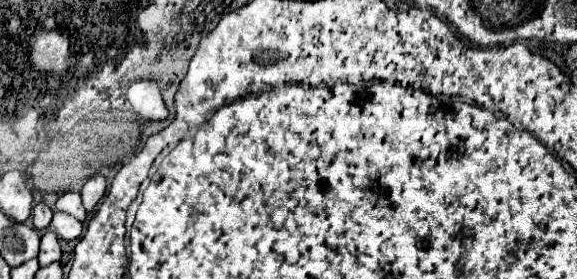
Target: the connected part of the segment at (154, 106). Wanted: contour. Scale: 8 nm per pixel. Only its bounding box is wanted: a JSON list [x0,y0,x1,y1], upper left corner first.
[127,81,169,121]

